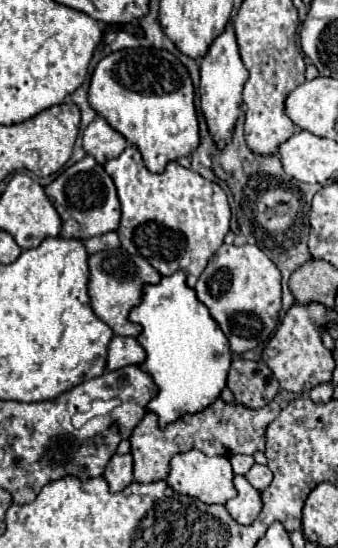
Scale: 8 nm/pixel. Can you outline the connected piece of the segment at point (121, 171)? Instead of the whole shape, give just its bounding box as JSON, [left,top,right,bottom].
[104,145,230,289]

